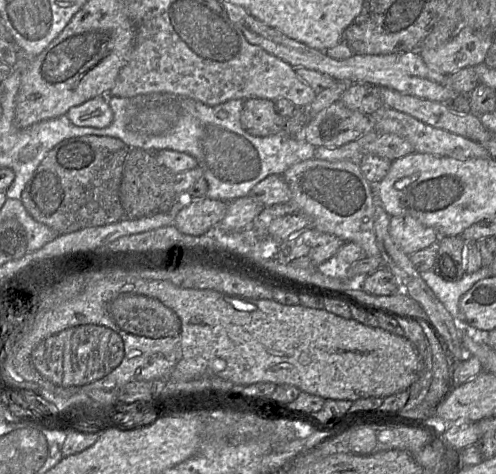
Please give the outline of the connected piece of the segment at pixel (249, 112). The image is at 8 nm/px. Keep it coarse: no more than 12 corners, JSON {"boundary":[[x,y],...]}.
{"boundary":[[244,100],[242,128],[266,137],[284,131],[274,102]]}

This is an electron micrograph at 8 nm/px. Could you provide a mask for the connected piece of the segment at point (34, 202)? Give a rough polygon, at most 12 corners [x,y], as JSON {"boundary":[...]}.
{"boundary":[[108,136],[47,153],[21,202],[59,235],[124,218],[128,152]]}

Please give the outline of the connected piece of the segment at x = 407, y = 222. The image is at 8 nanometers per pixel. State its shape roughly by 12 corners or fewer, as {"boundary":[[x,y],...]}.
{"boundary":[[391,216],[390,235],[408,255],[438,232],[411,216]]}

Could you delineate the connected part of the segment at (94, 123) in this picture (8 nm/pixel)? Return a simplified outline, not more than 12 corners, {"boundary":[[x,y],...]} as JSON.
{"boundary":[[108,96],[71,107],[65,114],[79,127],[104,128],[113,112]]}

